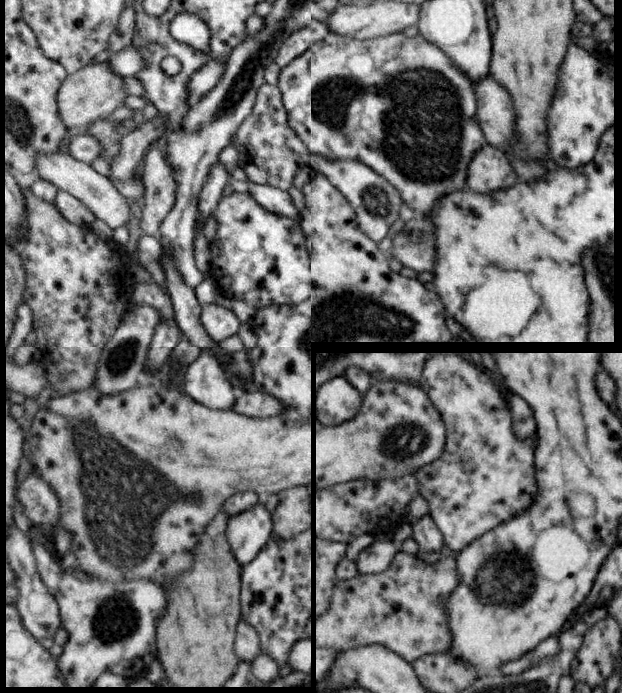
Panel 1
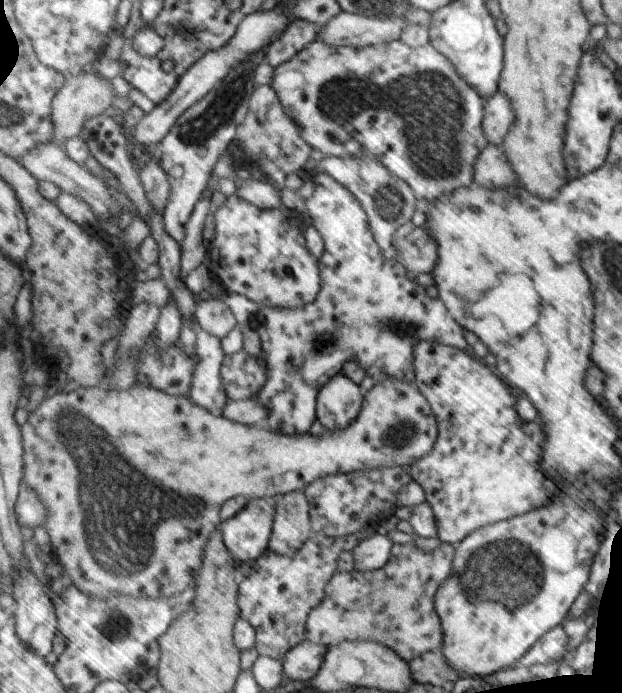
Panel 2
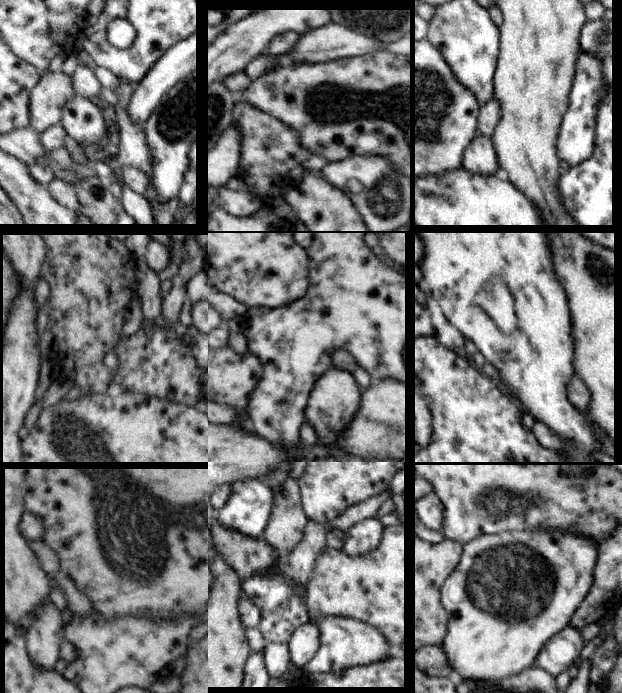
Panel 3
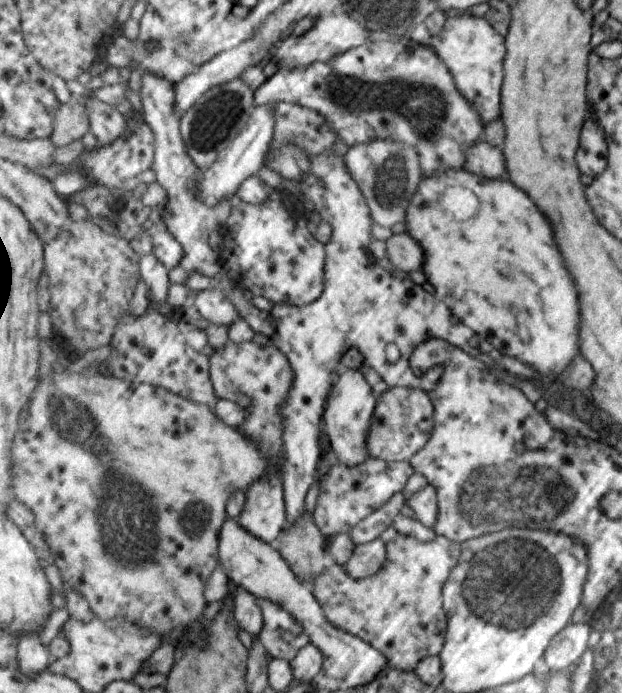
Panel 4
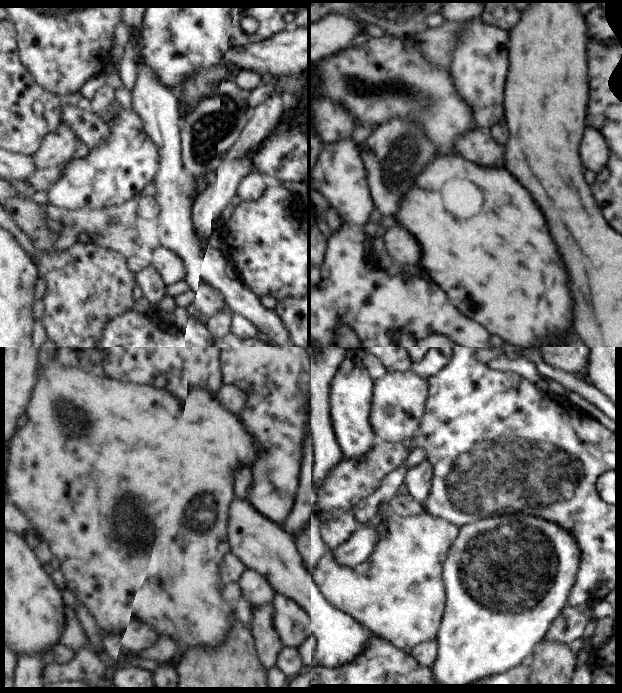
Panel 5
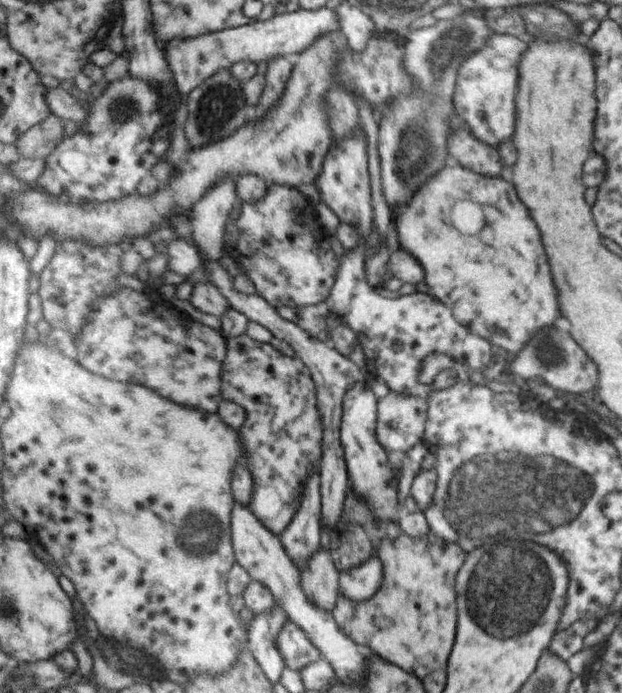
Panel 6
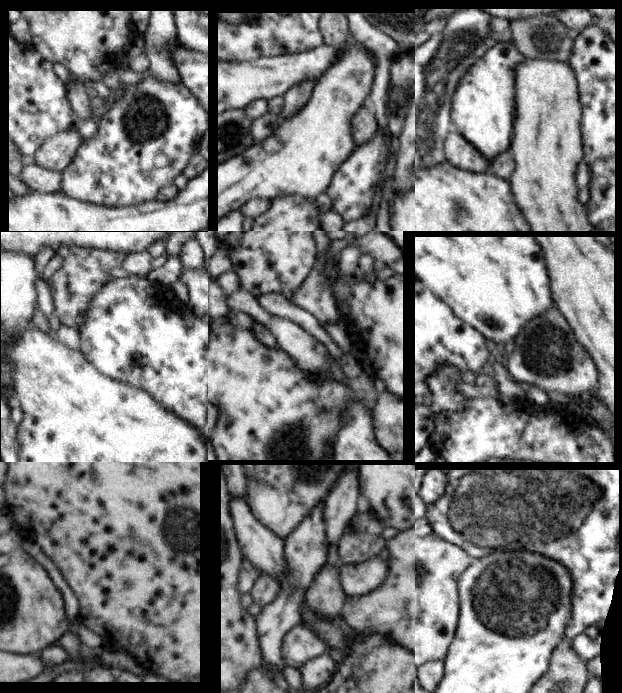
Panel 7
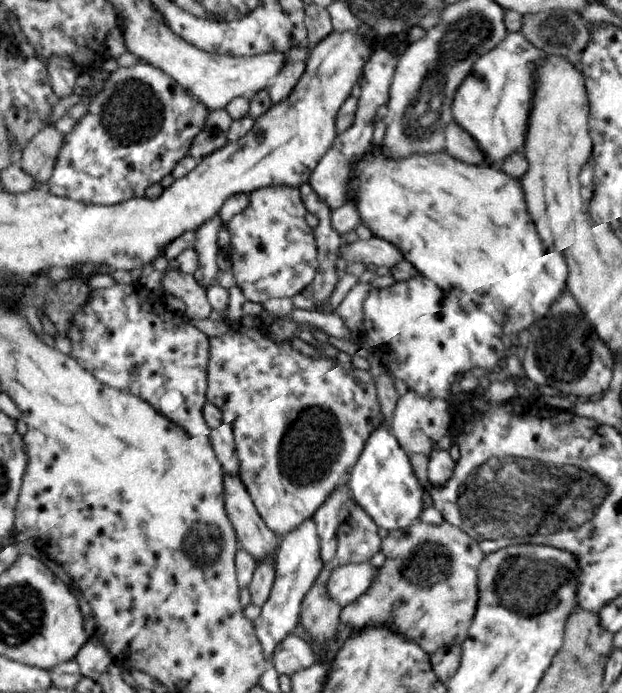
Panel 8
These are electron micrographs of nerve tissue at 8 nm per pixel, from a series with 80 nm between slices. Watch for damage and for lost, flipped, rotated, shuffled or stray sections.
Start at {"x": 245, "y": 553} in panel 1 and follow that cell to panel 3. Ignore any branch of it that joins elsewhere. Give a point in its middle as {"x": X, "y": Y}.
{"x": 252, "y": 500}

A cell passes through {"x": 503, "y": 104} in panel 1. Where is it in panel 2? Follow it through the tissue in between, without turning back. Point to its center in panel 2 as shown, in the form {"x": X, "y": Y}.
{"x": 500, "y": 115}

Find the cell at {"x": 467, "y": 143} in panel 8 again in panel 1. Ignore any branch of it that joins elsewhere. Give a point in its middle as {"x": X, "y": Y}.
{"x": 490, "y": 171}

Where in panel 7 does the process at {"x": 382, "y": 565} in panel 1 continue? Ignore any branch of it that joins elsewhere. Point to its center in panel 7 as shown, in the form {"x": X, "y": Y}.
{"x": 360, "y": 579}

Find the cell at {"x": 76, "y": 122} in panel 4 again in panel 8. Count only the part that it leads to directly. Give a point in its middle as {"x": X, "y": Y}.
{"x": 40, "y": 157}

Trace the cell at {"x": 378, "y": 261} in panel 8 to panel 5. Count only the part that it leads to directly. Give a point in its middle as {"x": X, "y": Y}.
{"x": 403, "y": 248}

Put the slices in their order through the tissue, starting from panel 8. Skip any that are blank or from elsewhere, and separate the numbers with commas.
8, 7, 6, 5, 4, 3, 2, 1

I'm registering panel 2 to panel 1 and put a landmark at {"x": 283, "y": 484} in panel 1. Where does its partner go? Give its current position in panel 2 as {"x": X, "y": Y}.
{"x": 277, "y": 490}

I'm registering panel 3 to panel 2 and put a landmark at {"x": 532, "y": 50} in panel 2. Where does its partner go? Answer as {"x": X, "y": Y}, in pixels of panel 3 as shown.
{"x": 526, "y": 38}

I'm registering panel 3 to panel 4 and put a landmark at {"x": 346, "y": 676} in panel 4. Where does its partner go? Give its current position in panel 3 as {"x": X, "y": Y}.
{"x": 342, "y": 656}

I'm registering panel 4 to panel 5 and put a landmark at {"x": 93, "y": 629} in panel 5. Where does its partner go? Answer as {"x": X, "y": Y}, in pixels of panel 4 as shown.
{"x": 90, "y": 627}

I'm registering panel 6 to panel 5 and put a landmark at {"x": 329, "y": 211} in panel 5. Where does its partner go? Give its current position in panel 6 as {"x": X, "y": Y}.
{"x": 336, "y": 229}

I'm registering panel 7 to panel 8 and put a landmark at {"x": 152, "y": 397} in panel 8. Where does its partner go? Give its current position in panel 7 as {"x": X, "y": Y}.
{"x": 153, "y": 392}

